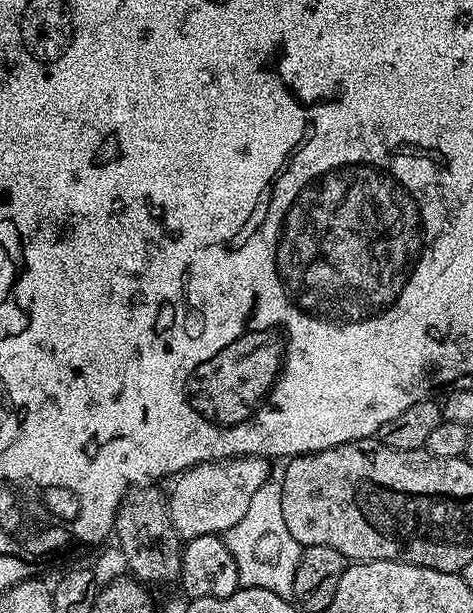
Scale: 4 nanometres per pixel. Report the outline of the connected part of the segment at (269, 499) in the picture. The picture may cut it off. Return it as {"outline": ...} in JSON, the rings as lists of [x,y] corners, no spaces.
{"outline":[[[268,481],[253,493],[253,501],[249,501],[249,509],[233,529],[225,533],[229,553],[237,561],[239,582],[244,587],[260,587],[284,597],[291,595],[293,577],[297,573],[301,548],[299,543],[289,533],[285,521],[269,521],[267,511],[271,503],[281,497],[282,482]]]}

